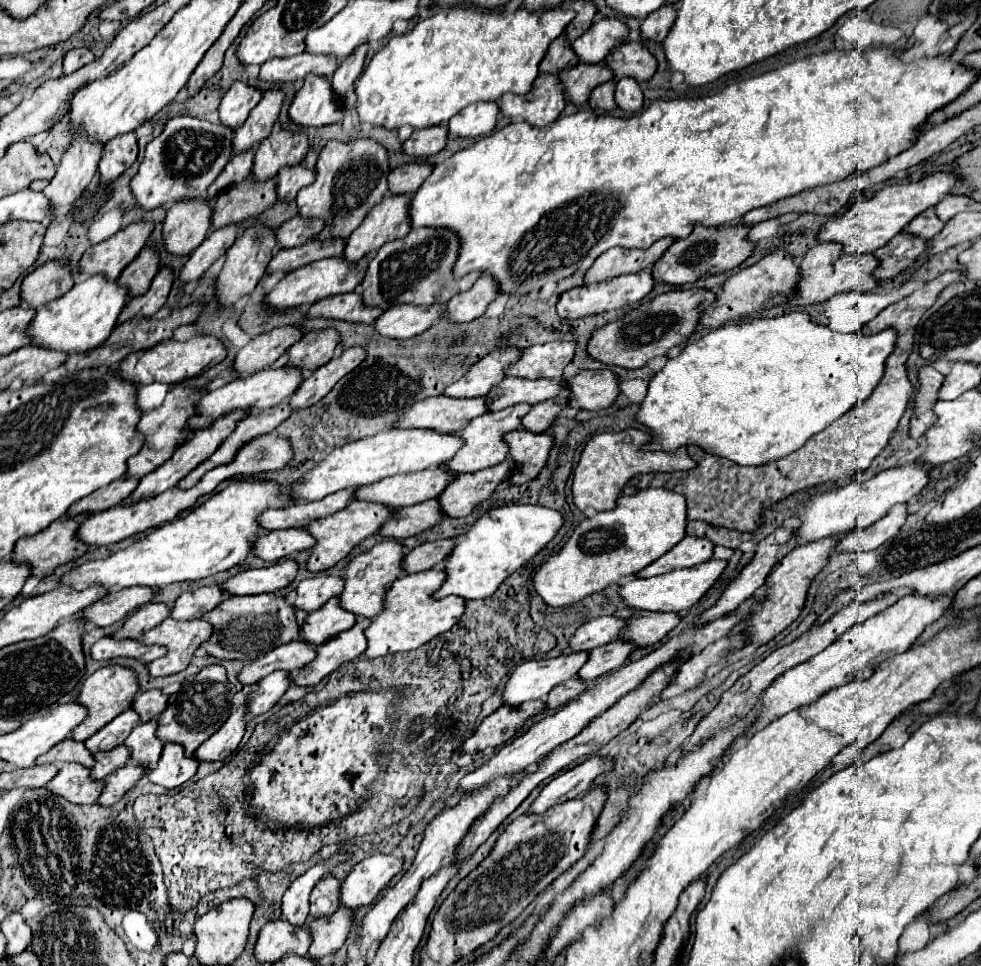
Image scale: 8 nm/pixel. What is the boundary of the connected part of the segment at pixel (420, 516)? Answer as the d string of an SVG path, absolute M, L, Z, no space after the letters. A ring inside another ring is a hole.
M436 499L424 501L420 505L394 509L378 533L386 539L406 539L432 527L440 517L442 513Z

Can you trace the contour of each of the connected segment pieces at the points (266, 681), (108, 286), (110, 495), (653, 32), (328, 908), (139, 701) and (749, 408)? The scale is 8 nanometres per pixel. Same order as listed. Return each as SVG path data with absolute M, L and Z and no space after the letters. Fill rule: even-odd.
M276 671L268 677L264 677L258 683L258 689L246 697L246 713L248 715L264 715L268 709L276 705L276 701L286 693L290 687L290 677L288 673Z
M90 275L88 279L76 283L60 299L46 303L36 311L36 317L28 329L34 337L32 343L50 347L64 353L86 353L94 347L100 347L110 333L114 331L118 317L128 301L128 289L118 281L104 279L104 275Z
M124 475L124 477L116 479L116 481L112 481L110 485L96 489L92 495L84 497L84 499L78 501L76 505L72 505L72 509L66 513L66 517L74 517L74 515L84 513L84 511L96 513L96 511L110 509L110 507L122 503L124 499L128 499L130 493L138 487L138 483L140 483L138 477L128 477L128 475Z
M664 3L660 9L656 9L656 13L650 13L640 23L642 35L652 41L664 41L664 37L670 33L674 25L674 19L676 19L676 5Z
M332 875L318 881L318 885L310 893L310 915L312 917L326 917L338 909L340 897L340 881Z
M150 689L150 691L142 691L134 697L130 709L134 709L140 715L140 721L146 723L150 719L154 719L158 713L164 711L168 701L168 695L160 693L158 689Z
M786 313L786 315L778 315L778 317L760 317L760 319L752 319L752 321L740 321L740 323L732 323L732 325L724 325L720 329L714 329L710 333L706 333L700 341L684 347L680 351L680 355L676 357L668 357L666 365L650 379L648 383L648 393L644 397L644 401L640 403L640 409L636 413L636 421L640 425L644 425L648 429L650 441L642 445L642 449L664 449L664 451L674 451L678 449L678 445L698 445L704 453L712 453L718 457L726 457L738 465L762 465L768 461L776 461L786 457L788 453L800 449L812 435L820 433L824 427L828 427L830 423L836 421L836 417L842 417L848 409L852 409L858 401L866 399L872 389L876 387L876 383L880 381L882 373L884 373L884 361L888 359L888 355L894 351L894 341L896 341L896 331L894 329L886 329L882 333L876 335L868 335L862 337L858 333L834 333L824 325L818 325L810 319L810 315L804 313Z

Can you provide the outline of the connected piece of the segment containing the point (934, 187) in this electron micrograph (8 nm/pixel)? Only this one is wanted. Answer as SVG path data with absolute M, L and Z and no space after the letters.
M934 173L920 181L882 187L874 193L874 197L852 205L842 215L830 217L816 233L816 239L838 243L848 255L872 253L878 247L884 247L894 235L898 235L918 213L928 207L934 207L942 199L942 195L946 195L954 185L958 185L958 177L954 173Z

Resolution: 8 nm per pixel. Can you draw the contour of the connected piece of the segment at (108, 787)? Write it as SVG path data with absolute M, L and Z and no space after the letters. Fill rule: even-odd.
M126 765L122 769L116 769L116 773L110 773L108 777L102 779L104 783L104 789L98 797L98 805L112 805L116 801L120 801L124 797L124 793L140 779L144 777L146 769L140 767L140 765Z

